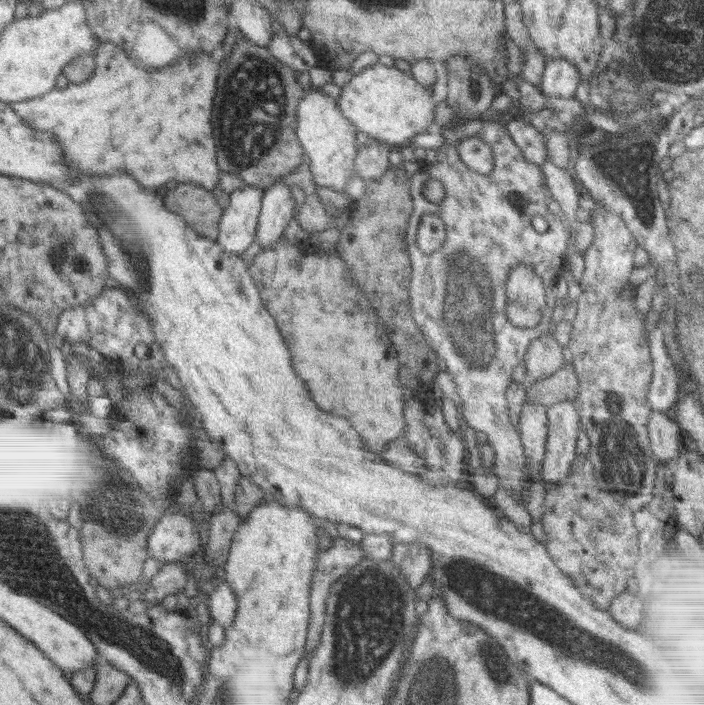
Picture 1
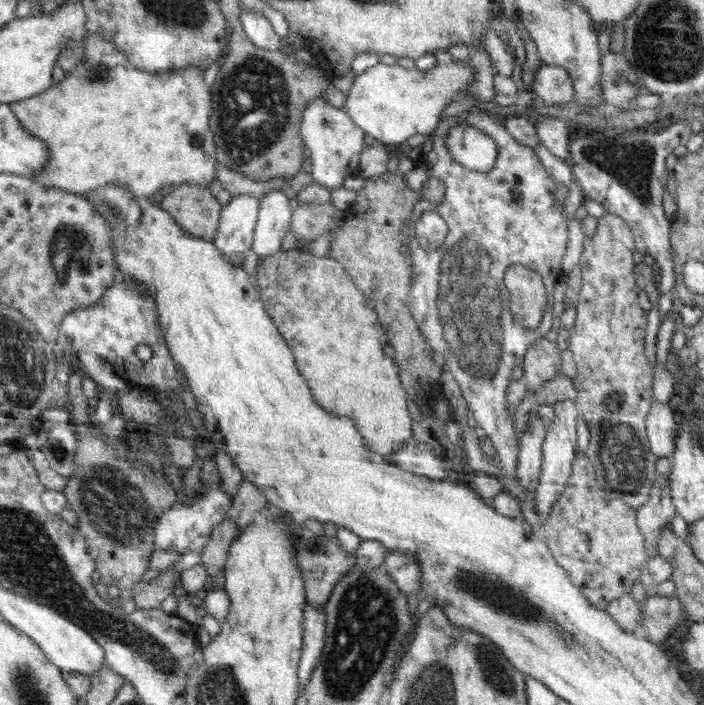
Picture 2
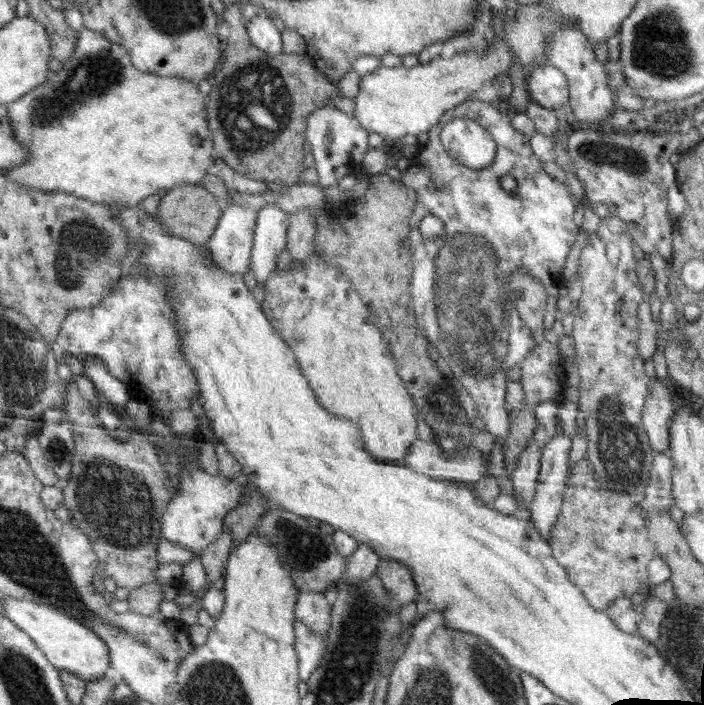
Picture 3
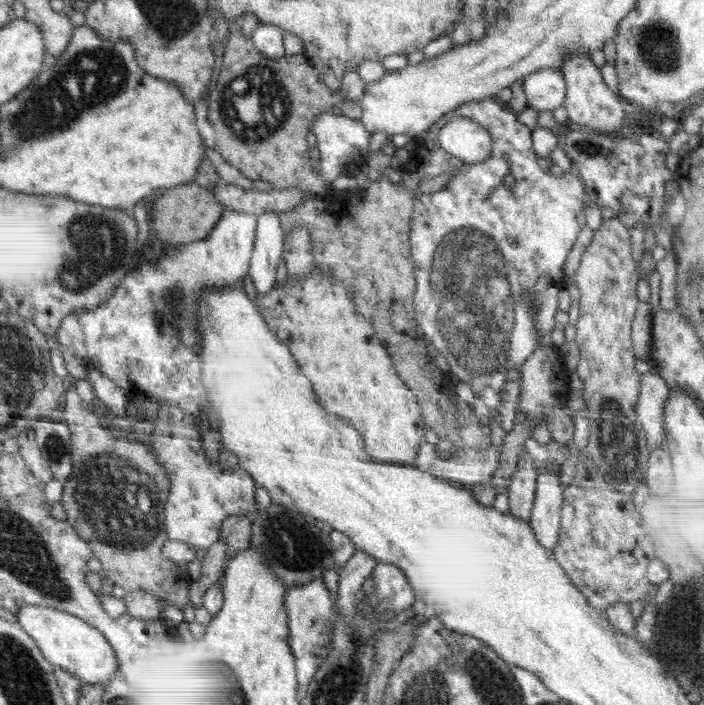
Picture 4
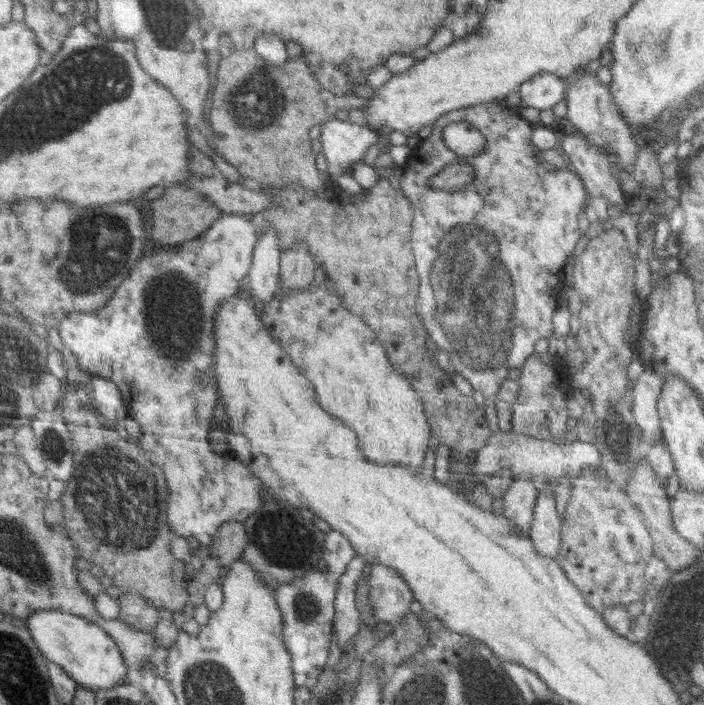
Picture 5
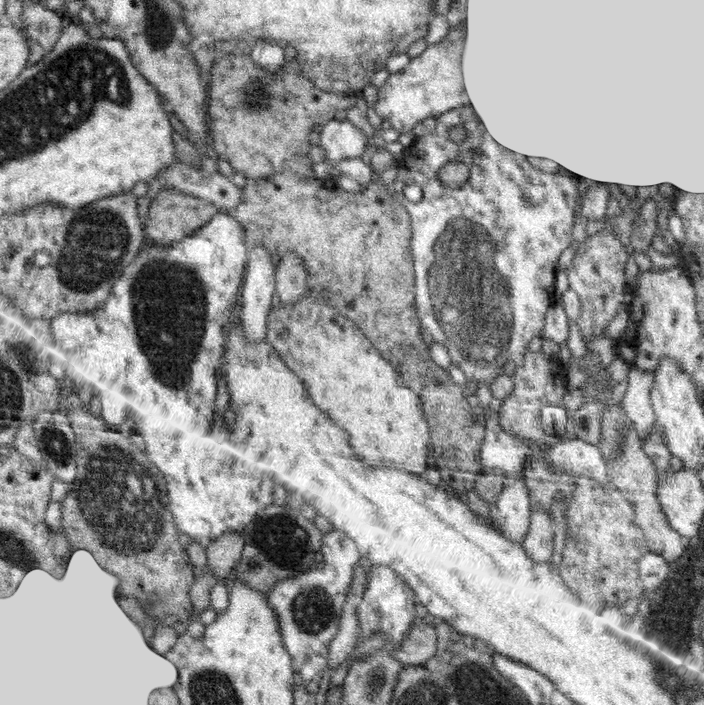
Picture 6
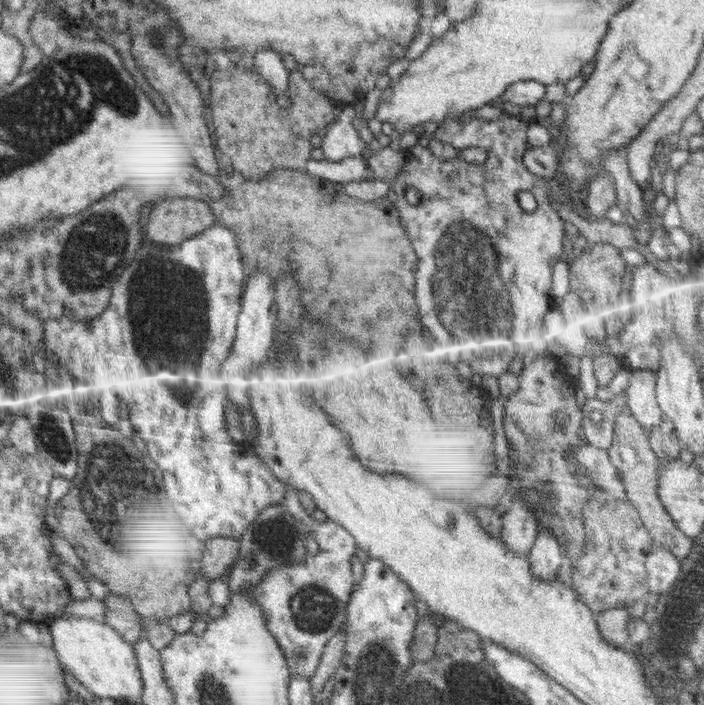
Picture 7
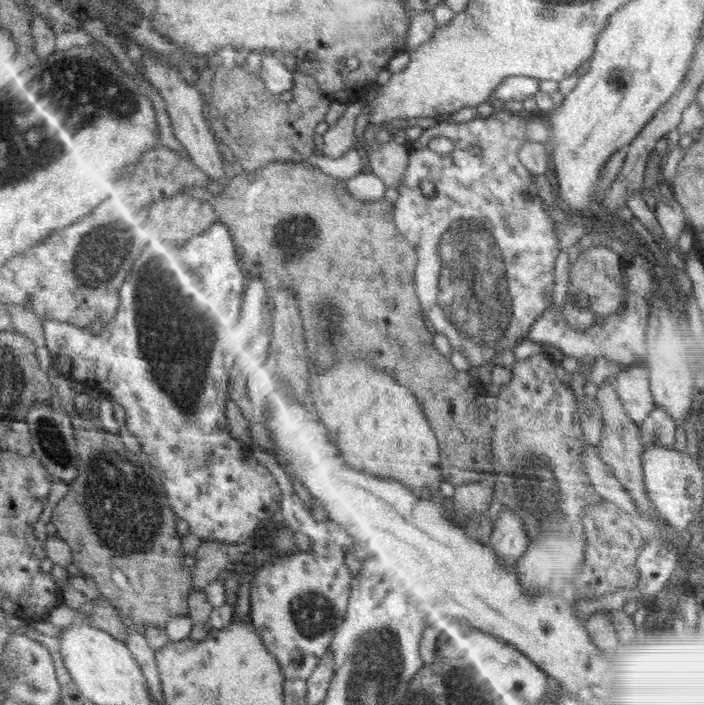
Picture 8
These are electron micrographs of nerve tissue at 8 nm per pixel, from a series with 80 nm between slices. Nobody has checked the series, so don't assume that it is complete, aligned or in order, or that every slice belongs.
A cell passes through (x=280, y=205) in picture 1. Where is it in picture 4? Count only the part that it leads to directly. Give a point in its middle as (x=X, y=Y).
(x=268, y=255)

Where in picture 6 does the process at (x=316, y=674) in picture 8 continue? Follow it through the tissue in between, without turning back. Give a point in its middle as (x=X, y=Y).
(x=349, y=629)

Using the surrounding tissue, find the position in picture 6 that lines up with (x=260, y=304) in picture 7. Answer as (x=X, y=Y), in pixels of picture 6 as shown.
(x=260, y=301)

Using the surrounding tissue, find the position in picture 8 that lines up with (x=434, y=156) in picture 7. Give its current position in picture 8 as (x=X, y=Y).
(x=435, y=151)

